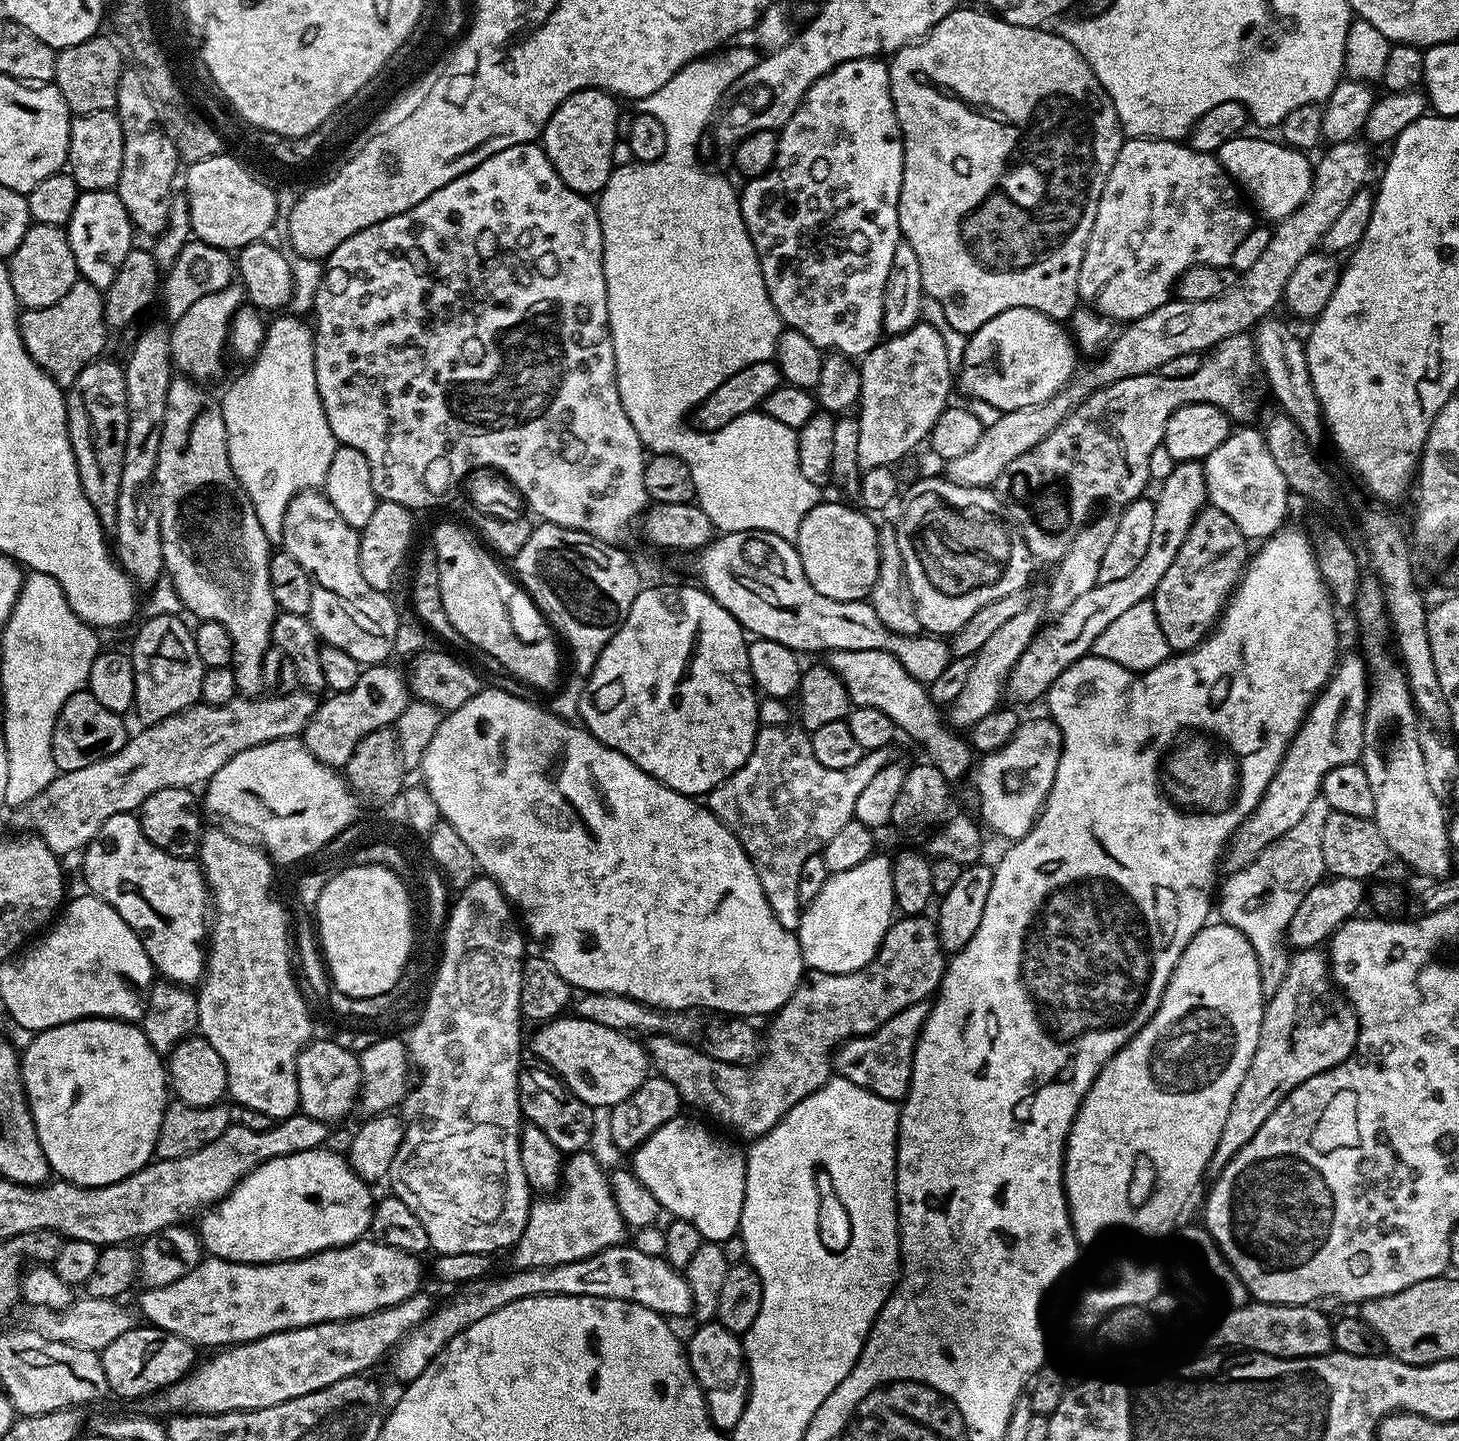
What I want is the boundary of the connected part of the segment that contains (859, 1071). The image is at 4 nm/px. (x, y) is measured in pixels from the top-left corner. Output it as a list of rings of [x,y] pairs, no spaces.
[[[927,1003],[906,1006],[906,1010],[894,1014],[890,1022],[868,1036],[855,1036],[841,1044],[834,1053],[835,1075],[839,1079],[854,1082],[854,1086],[862,1086],[862,1090],[870,1090],[870,1094],[878,1094],[878,1098],[903,1101],[910,1086],[916,1039],[928,1021],[928,1009]]]

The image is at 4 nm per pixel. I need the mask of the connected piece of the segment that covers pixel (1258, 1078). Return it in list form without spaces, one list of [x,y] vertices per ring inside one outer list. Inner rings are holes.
[[[1319,947],[1297,951],[1289,959],[1282,986],[1278,986],[1276,993],[1265,1003],[1258,1046],[1254,1058],[1250,1058],[1250,1070],[1246,1070],[1238,1094],[1234,1094],[1230,1115],[1222,1125],[1222,1138],[1218,1138],[1207,1175],[1212,1178],[1220,1176],[1234,1154],[1238,1154],[1238,1150],[1262,1130],[1262,1122],[1278,1110],[1284,1099],[1302,1082],[1344,1063],[1355,1052],[1359,1037],[1360,1020],[1356,1017],[1356,1009],[1333,983],[1327,955]]]

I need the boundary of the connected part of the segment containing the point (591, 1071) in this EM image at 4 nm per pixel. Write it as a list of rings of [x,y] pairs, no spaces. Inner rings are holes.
[[[565,1014],[557,1019],[539,1025],[540,1028],[532,1036],[532,1052],[539,1063],[549,1067],[570,1091],[593,1110],[610,1110],[618,1102],[630,1098],[638,1086],[650,1075],[650,1057],[647,1047],[640,1044],[635,1035],[618,1030],[610,1030],[610,1026],[598,1026],[598,1022],[586,1022],[581,1016]]]

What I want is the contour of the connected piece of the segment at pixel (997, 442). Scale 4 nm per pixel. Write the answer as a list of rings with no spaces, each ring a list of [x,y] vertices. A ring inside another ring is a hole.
[[[1363,139],[1347,140],[1341,144],[1333,144],[1329,152],[1314,164],[1312,189],[1294,214],[1279,221],[1272,228],[1270,246],[1262,253],[1262,258],[1250,266],[1237,279],[1236,285],[1224,296],[1210,298],[1202,302],[1186,302],[1173,298],[1167,304],[1158,306],[1141,320],[1133,320],[1127,325],[1125,332],[1117,331],[1114,339],[1104,349],[1097,364],[1077,367],[1072,379],[1057,396],[1050,397],[1041,405],[1026,406],[1024,409],[1001,411],[993,424],[985,427],[982,438],[967,454],[947,461],[947,479],[962,486],[986,488],[995,485],[996,480],[1014,462],[1014,458],[1022,458],[1026,450],[1034,450],[1046,434],[1050,434],[1065,418],[1077,408],[1083,400],[1099,388],[1113,384],[1115,380],[1141,376],[1147,372],[1155,372],[1170,358],[1178,358],[1182,354],[1207,353],[1218,342],[1230,338],[1234,334],[1242,334],[1255,329],[1283,301],[1286,282],[1290,274],[1294,274],[1294,266],[1306,258],[1306,254],[1317,251],[1321,247],[1326,230],[1338,219],[1338,214],[1346,210],[1350,198],[1358,194],[1360,188],[1369,183],[1368,175],[1372,172],[1372,156],[1369,145]]]

